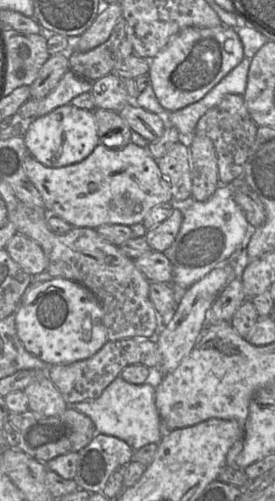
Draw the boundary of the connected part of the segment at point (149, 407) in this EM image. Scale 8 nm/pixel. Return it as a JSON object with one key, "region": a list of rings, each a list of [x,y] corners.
{"region":[[[119,375],[97,399],[82,401],[69,407],[87,415],[95,424],[98,433],[117,437],[137,450],[148,444],[158,443],[164,436],[163,422],[156,407],[155,397],[156,389],[152,385],[131,384]]]}

